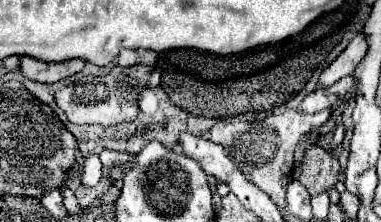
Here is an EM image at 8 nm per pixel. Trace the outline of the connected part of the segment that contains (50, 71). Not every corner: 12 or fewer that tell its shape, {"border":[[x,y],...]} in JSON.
{"border":[[21,57],[19,71],[37,83],[57,83],[85,67],[83,59],[45,63]]}

